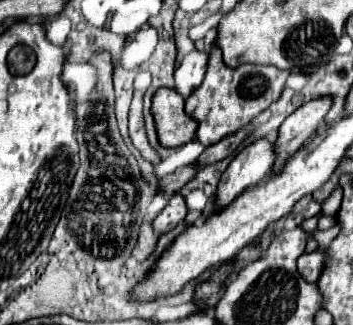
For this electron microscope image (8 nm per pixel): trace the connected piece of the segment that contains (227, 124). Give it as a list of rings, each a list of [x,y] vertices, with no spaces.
[[[215,45],[209,53],[209,67],[205,73],[205,81],[185,101],[187,115],[197,119],[199,123],[197,139],[205,147],[209,147],[221,141],[223,137],[243,129],[255,115],[265,111],[273,101],[281,97],[287,77],[289,77],[289,71],[279,71],[277,67],[271,67],[271,65],[239,65],[231,69],[223,63],[221,51]]]

